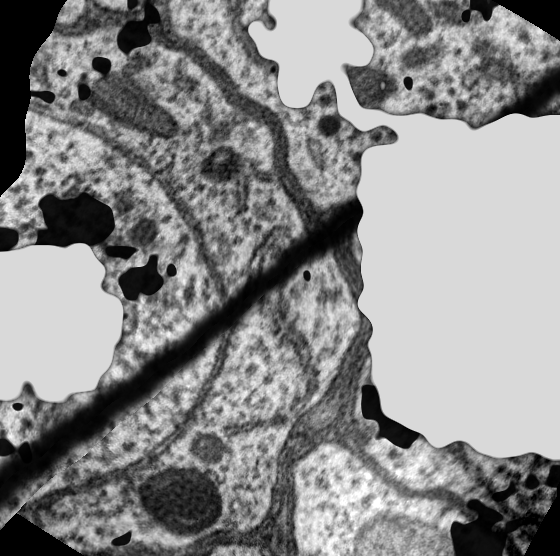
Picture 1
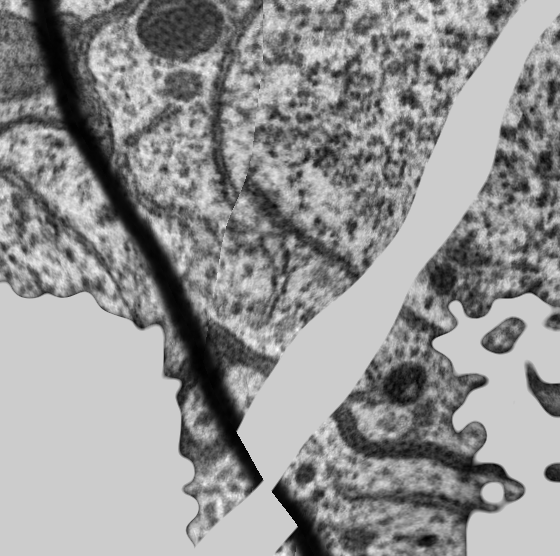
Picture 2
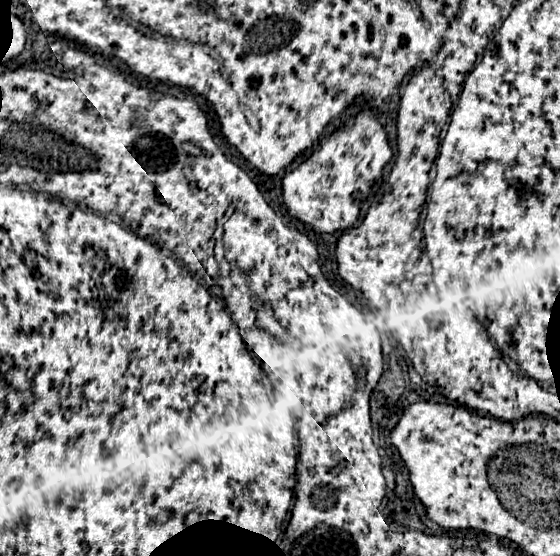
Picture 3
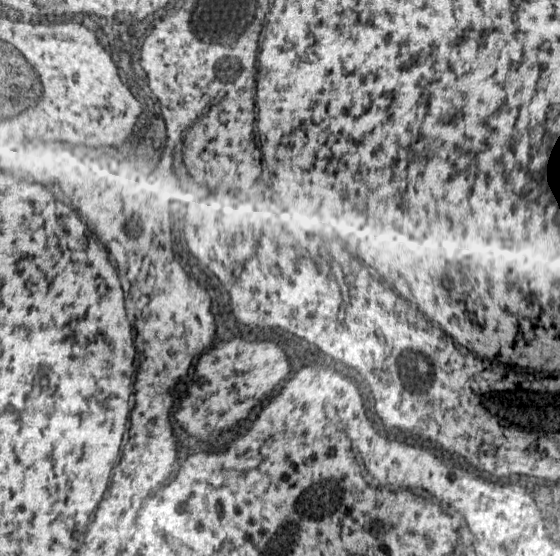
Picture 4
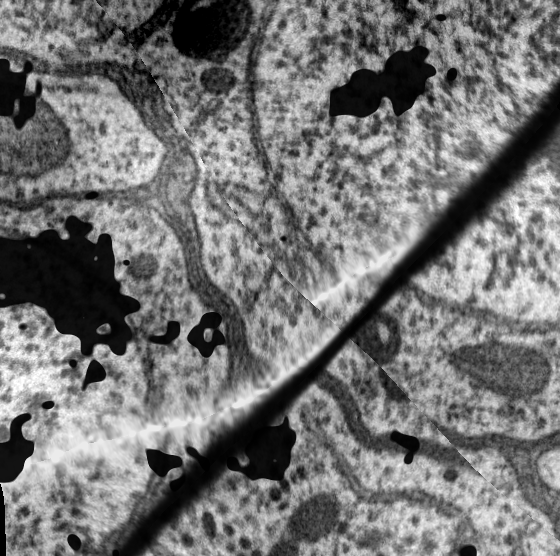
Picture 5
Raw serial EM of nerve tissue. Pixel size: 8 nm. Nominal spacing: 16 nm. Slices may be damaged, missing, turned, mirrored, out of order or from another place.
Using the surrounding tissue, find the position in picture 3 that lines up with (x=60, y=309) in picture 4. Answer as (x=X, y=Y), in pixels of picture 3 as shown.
(x=502, y=263)

